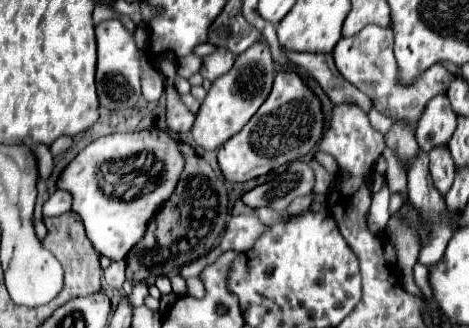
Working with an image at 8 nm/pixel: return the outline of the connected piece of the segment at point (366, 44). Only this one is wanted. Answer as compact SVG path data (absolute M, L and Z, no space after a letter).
M366 26L358 34L350 38L340 38L336 44L334 52L334 62L338 72L352 82L356 88L360 88L364 94L370 96L374 102L374 108L378 108L382 114L390 118L406 118L410 122L418 122L426 102L434 98L436 94L442 94L448 90L448 84L452 82L452 74L442 66L434 64L428 70L422 72L420 78L412 84L400 84L398 70L396 70L396 60L392 54L392 30L390 28L380 28L380 26Z

